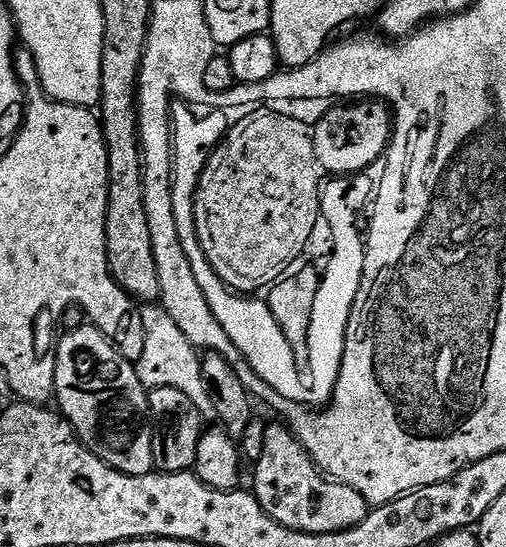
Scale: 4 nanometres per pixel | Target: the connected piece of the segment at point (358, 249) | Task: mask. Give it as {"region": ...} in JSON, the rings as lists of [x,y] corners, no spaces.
{"region":[[[352,229],[352,233],[340,235],[338,239],[326,239],[316,231],[312,231],[310,237],[312,245],[310,245],[308,253],[322,253],[326,257],[326,271],[324,271],[324,277],[322,277],[322,283],[320,283],[320,289],[318,289],[318,295],[316,295],[316,301],[312,307],[315,324],[312,329],[312,346],[308,347],[311,350],[310,358],[312,358],[316,380],[314,391],[308,392],[299,375],[295,375],[292,339],[284,337],[278,331],[270,313],[262,305],[238,301],[236,349],[240,349],[240,353],[244,353],[245,359],[252,365],[252,369],[255,369],[256,373],[280,396],[309,407],[320,407],[330,401],[338,384],[338,374],[342,368],[344,345],[346,344],[346,330],[352,313],[352,305],[356,301],[356,293],[360,289],[366,248],[359,229]]]}

